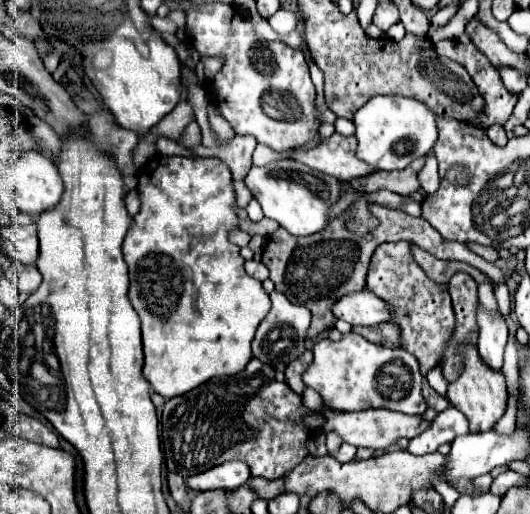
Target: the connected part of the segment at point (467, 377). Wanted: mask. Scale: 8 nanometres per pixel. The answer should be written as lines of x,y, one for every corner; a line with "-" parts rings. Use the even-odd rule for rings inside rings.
470,345
464,347
460,353
462,353
462,359
464,359
464,371
454,383
448,385
448,399
454,407
458,407
466,415
472,433
490,431
498,423
498,419
506,413
508,393
506,393
504,375
486,367
482,363
482,359
478,357
476,349
472,349

